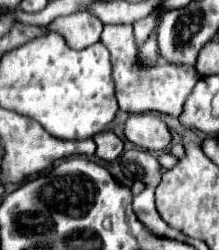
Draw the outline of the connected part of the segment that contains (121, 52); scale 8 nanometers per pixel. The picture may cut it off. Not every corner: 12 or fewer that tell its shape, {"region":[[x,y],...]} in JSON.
{"region":[[104,25],[122,111],[178,117],[194,67],[136,65],[132,25]]}

